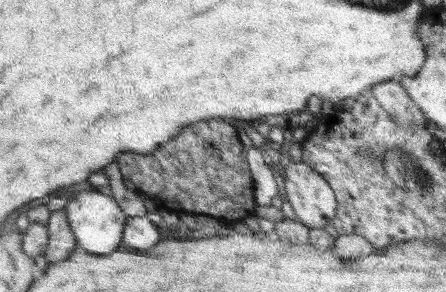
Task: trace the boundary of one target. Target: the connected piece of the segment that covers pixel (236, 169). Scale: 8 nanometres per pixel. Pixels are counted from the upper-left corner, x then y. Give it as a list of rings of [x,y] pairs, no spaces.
[[[209,118],[195,124],[191,123],[179,131],[173,139],[161,143],[152,153],[147,155],[119,155],[117,159],[122,177],[131,180],[140,192],[148,194],[158,206],[167,208],[167,212],[177,214],[204,214],[227,220],[240,220],[253,214],[253,178],[245,160],[245,148],[237,138],[237,130],[223,122],[222,118]]]

